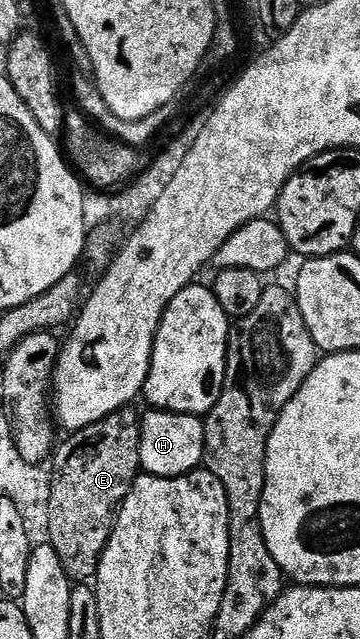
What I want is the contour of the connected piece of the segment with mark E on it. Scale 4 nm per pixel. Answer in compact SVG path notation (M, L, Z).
M134 406L122 407L112 415L105 416L93 425L68 434L67 440L58 444L53 455L53 474L51 475L52 497L49 500L49 539L57 553L65 573L73 581L94 580L99 568L99 558L115 528L115 516L118 515L123 499L131 491L131 486L141 474L139 465L139 425L140 412Z

